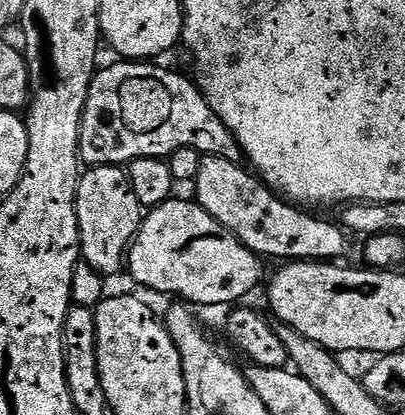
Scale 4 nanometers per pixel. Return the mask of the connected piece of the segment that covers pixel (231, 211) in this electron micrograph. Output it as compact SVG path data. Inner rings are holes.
M203 156L193 190L195 190L194 198L203 206L205 213L209 213L209 217L216 219L225 229L229 229L232 235L239 238L240 243L260 257L266 257L268 260L279 259L278 261L339 261L347 251L349 235L338 222L326 223L323 219L314 219L311 216L314 214L276 195L258 174L252 173L246 166L225 161L225 157Z

